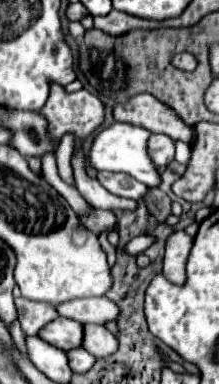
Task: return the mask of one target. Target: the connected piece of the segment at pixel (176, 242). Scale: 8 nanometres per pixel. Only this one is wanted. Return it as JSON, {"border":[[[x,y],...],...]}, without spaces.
{"border":[[[183,230],[172,232],[171,237],[167,239],[163,275],[175,285],[183,285],[187,277],[185,263],[187,263],[187,253],[191,253],[191,245],[193,245],[193,237]]]}

